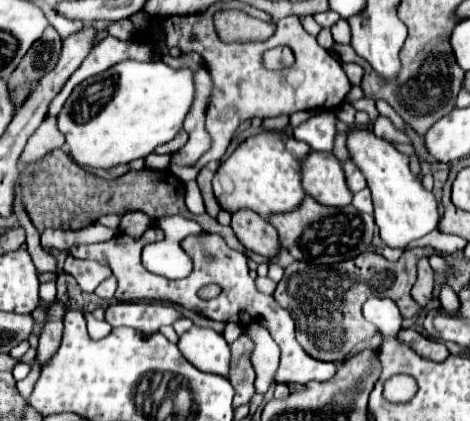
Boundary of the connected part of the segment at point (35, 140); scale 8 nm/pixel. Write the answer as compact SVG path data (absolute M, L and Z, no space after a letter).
M46 116L44 122L38 126L38 130L28 138L28 144L24 148L24 154L20 156L18 170L22 174L24 166L44 158L48 152L64 146L64 134L58 130L56 116Z

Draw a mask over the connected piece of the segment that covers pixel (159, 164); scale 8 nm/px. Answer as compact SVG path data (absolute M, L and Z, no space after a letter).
M150 154L145 158L145 167L162 170L167 168L170 162L170 155L158 155L158 154Z

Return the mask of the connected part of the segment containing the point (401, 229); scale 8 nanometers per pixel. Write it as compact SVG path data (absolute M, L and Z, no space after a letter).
M352 128L348 134L348 150L350 158L362 170L362 174L366 174L374 200L374 220L386 246L406 250L412 240L422 238L438 226L438 200L432 190L426 190L422 186L420 176L412 174L406 154L400 154L390 142L376 138L370 130L356 128Z

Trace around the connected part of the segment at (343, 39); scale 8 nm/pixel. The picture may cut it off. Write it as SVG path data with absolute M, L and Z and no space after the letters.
M338 20L334 26L332 26L332 36L336 40L336 44L350 44L350 28L348 28L348 22L346 20Z

